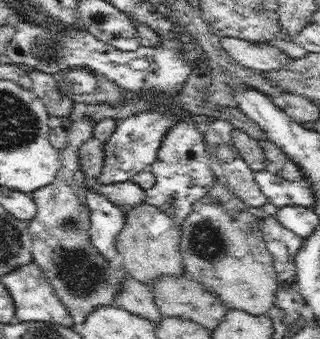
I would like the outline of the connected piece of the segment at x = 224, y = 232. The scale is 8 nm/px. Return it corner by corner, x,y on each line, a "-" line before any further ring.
216,179
215,186
210,192
200,198
198,201
194,202
191,212
187,215
187,218
184,220
184,223
180,228
180,250
184,266
184,274
189,276
191,279
195,279
197,282
200,282
205,289
208,289
212,292
213,295
219,296
219,300
225,304
225,308
237,308
237,310
245,310
252,315
260,315
266,313
271,304
275,300
275,294
278,288
278,282
276,277
276,270
274,269
274,260
269,252
269,249
266,247
262,230
260,229
261,220
255,217
249,210
246,205
239,197
237,197
231,188
225,183
223,179

